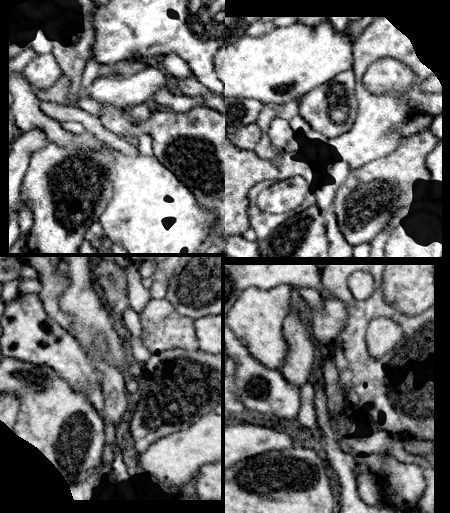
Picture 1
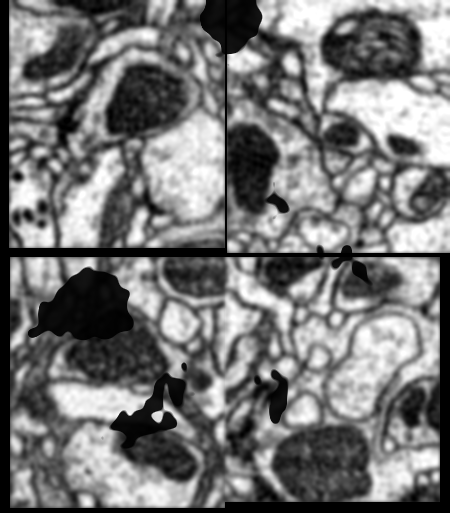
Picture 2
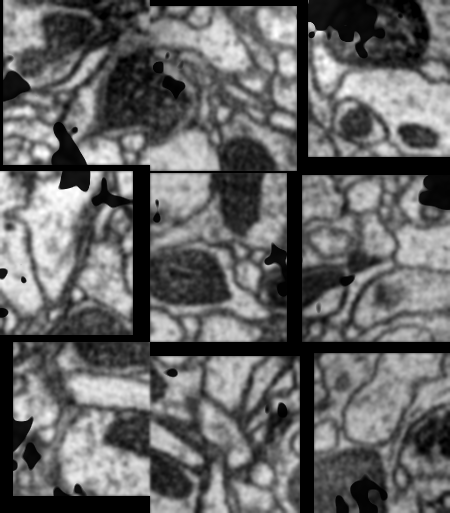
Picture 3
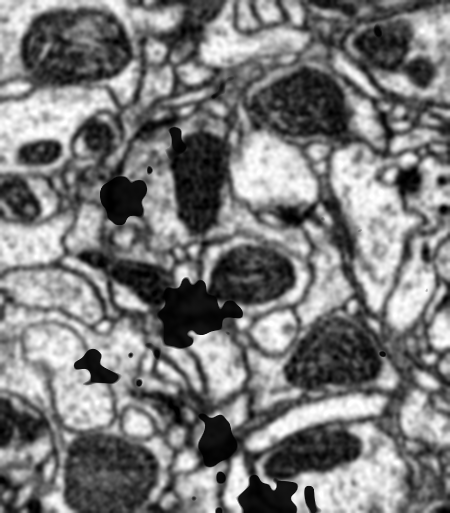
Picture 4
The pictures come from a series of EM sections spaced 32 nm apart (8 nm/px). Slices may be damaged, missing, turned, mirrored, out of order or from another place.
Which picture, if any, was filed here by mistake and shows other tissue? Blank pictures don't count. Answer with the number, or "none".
none

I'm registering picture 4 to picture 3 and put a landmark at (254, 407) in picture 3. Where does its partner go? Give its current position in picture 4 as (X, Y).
(197, 391)

